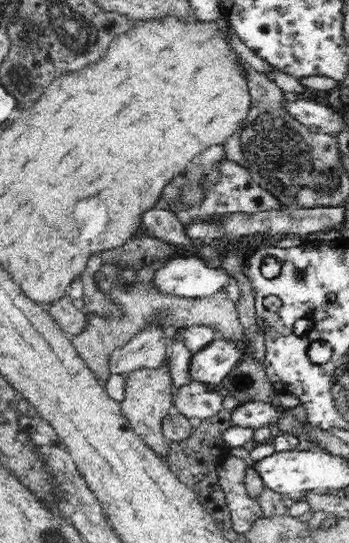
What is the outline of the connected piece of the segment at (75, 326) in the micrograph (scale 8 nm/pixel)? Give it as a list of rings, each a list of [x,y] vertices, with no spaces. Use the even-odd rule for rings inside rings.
[[[68,294],[53,302],[49,314],[70,337],[83,334],[89,326],[89,315],[75,306]]]

